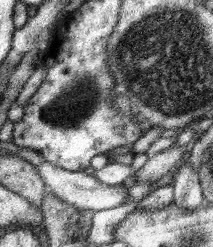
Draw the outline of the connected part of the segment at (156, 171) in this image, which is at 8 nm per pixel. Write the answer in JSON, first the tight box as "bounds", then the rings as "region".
{"bounds":[132,141,188,183],"region":[[[178,141],[174,142],[168,149],[148,158],[144,166],[134,173],[132,183],[144,183],[144,181],[154,183],[159,179],[163,179],[164,176],[171,173],[174,167],[178,168],[179,164],[177,163],[181,163],[181,159],[187,153],[188,150],[182,149]]]}

